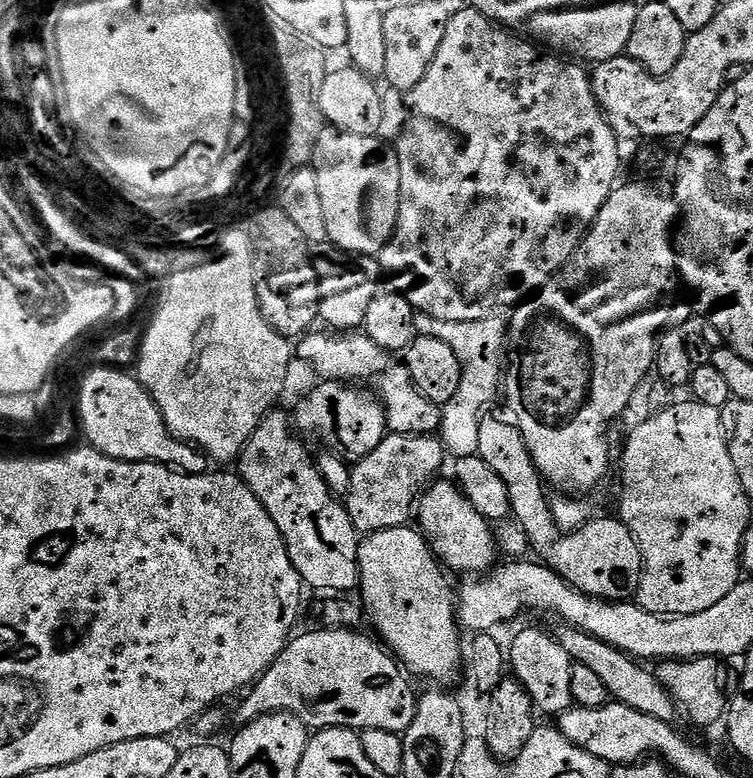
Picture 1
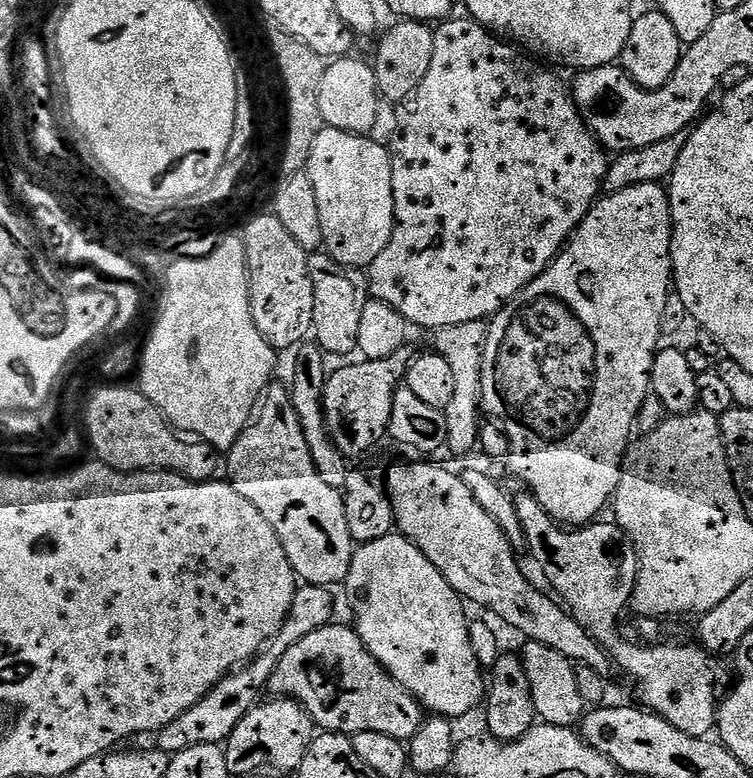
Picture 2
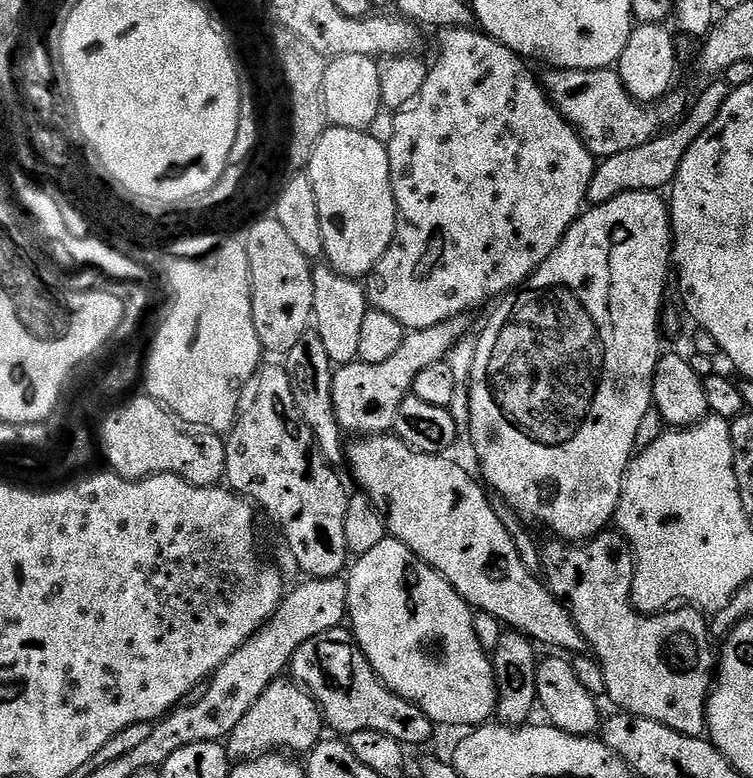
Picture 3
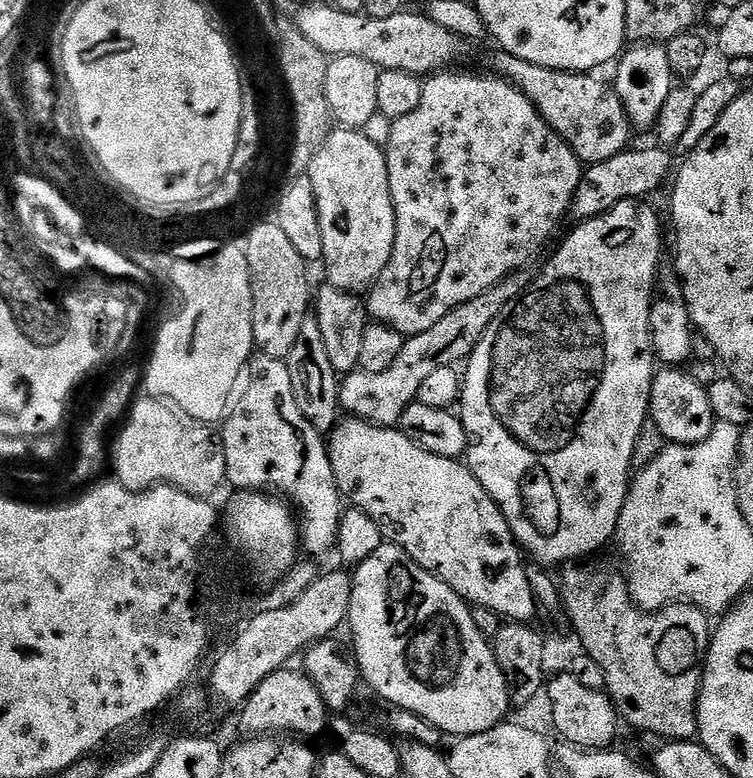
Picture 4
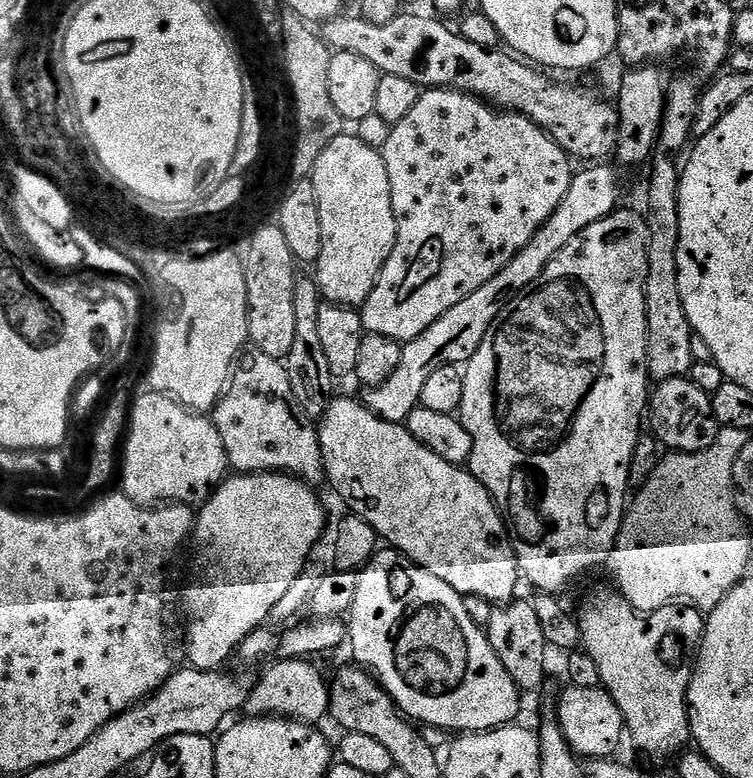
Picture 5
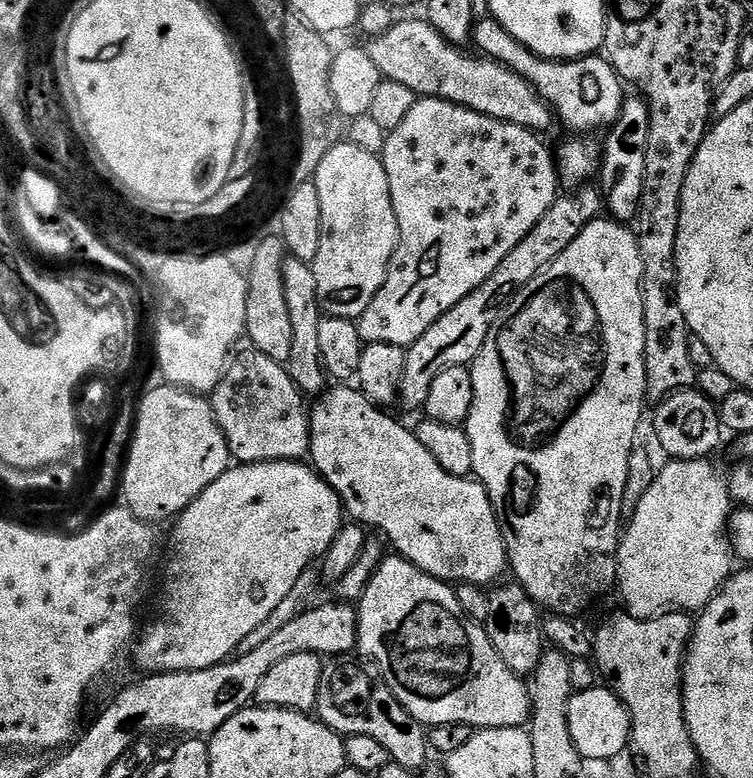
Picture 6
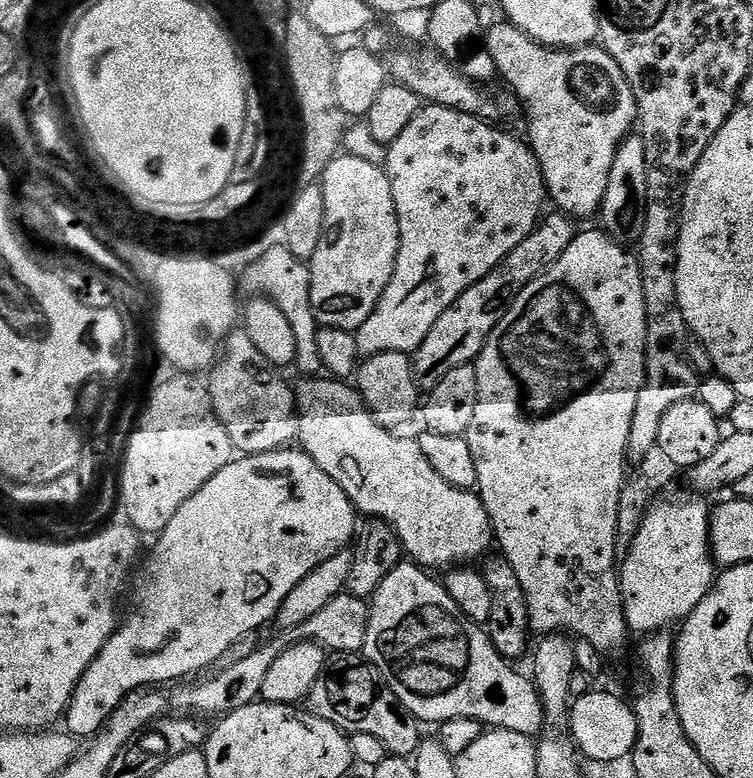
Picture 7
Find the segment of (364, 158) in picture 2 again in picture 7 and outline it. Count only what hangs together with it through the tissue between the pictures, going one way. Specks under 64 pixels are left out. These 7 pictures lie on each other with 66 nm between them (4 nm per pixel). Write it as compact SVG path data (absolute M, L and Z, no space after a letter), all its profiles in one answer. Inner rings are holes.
M337 155L322 177L326 218L322 242L308 264L317 325L355 332L370 318L394 274L400 231L387 171L360 156Z

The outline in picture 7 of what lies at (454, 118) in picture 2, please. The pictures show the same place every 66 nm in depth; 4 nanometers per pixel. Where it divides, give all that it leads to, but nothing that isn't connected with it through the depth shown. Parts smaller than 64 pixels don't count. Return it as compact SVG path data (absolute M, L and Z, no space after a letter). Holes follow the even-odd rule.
M428 104L421 107L414 122L410 122L410 126L406 126L406 130L402 130L402 134L398 134L398 138L394 138L394 142L387 145L388 164L386 163L386 171L390 178L392 197L398 214L400 245L398 246L394 274L390 278L386 290L382 290L382 298L378 298L378 306L374 306L370 318L366 318L366 322L362 322L362 326L355 331L361 357L367 358L383 352L415 354L422 346L422 342L426 342L426 334L430 334L434 322L438 322L438 318L442 318L442 314L446 314L446 310L450 310L450 306L454 306L454 302L458 302L458 298L462 298L462 294L466 294L466 290L470 290L470 286L474 286L482 278L486 278L486 274L490 274L490 270L494 270L494 266L498 266L498 262L502 262L502 258L506 258L506 254L510 254L510 250L514 250L514 246L518 246L518 242L526 239L540 223L542 213L545 211L546 193L544 191L544 175L540 169L538 158L532 153L532 145L528 143L527 139L520 137L519 140L518 137L511 136L510 133L503 132L500 128L503 127L486 120L480 120L476 116L462 114L458 110L450 110L446 106Z

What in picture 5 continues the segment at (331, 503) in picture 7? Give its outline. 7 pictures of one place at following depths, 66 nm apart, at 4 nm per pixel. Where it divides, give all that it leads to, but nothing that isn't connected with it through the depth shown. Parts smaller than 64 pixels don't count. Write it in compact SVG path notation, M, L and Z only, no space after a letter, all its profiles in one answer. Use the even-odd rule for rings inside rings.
M253 472L251 474L232 474L225 479L224 483L203 501L198 515L194 520L194 544L204 548L200 552L200 584L192 584L188 588L188 593L184 596L184 608L188 611L188 637L184 644L188 647L187 663L193 668L200 669L201 672L220 670L225 667L224 663L228 659L233 659L234 653L239 649L240 643L246 639L256 628L263 628L269 623L274 606L290 590L290 585L294 583L294 578L302 574L314 546L326 534L324 528L324 504L311 492L309 485L303 480L297 480L295 476L290 476L284 472Z

